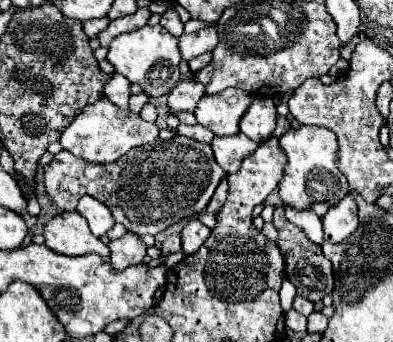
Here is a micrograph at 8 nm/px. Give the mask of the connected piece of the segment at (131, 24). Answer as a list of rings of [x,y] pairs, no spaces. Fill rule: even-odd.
[[[138,8],[138,10],[136,10],[134,14],[130,14],[130,16],[122,16],[122,18],[118,18],[118,20],[112,20],[110,26],[98,34],[100,44],[102,44],[104,48],[108,48],[110,42],[112,42],[116,36],[126,34],[126,32],[134,32],[134,30],[146,26],[146,24],[148,24],[148,18],[150,18],[150,10],[148,10],[148,8]]]

